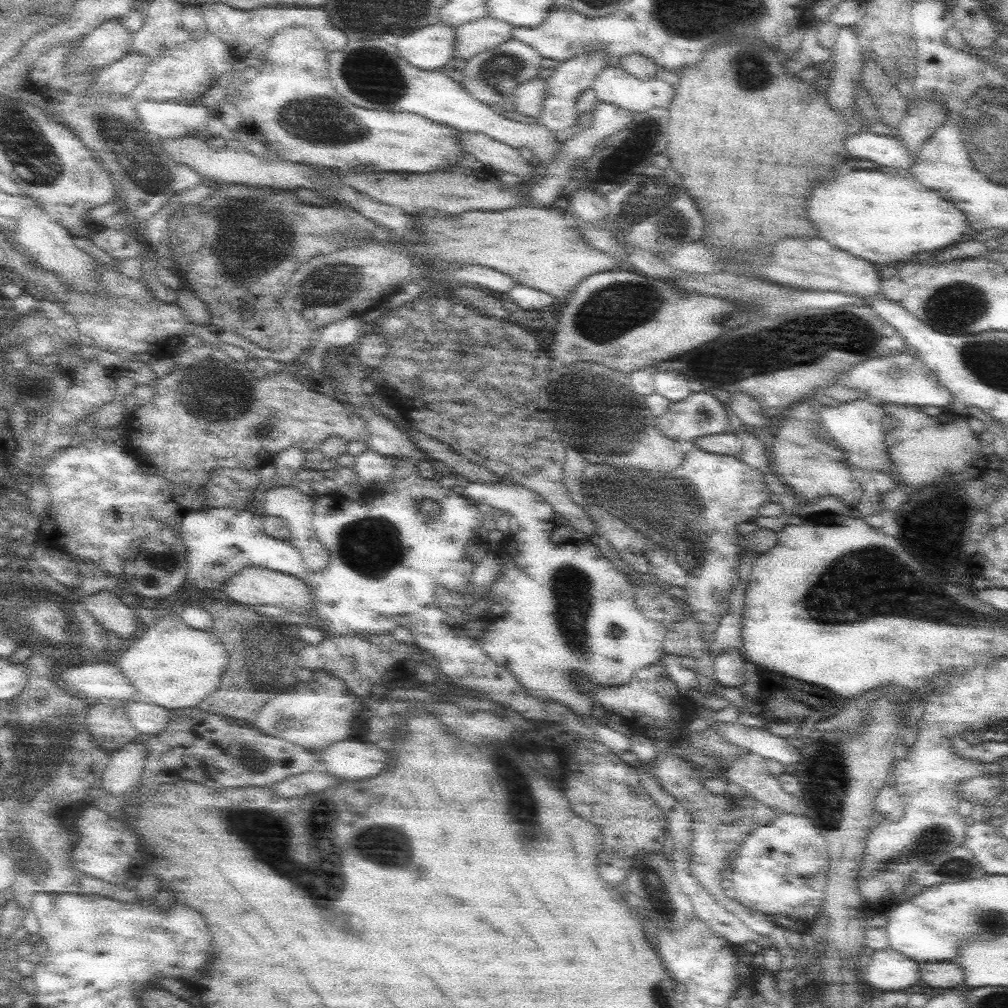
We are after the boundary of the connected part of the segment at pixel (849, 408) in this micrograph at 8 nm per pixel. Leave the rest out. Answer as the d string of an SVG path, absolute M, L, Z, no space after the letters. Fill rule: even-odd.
M870 399L854 400L843 403L824 400L826 406L820 409L823 426L839 444L839 447L847 454L848 465L856 466L862 470L871 472L872 475L884 474L890 476L892 462L887 449L887 425L882 418L887 414L882 405L874 403Z

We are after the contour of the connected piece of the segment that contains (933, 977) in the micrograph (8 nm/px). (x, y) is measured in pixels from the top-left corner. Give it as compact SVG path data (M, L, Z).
M956 961L919 962L921 984L932 988L954 988L964 984L964 969Z

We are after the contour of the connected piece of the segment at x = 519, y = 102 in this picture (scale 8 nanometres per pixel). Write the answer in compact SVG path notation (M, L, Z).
M539 75L535 76L514 91L512 104L522 116L538 119L544 106L546 91L547 80Z

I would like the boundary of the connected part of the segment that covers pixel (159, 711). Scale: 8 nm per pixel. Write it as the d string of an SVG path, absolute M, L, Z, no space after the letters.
M150 699L129 700L123 706L128 713L131 723L142 734L158 734L173 720L173 710L161 707Z

